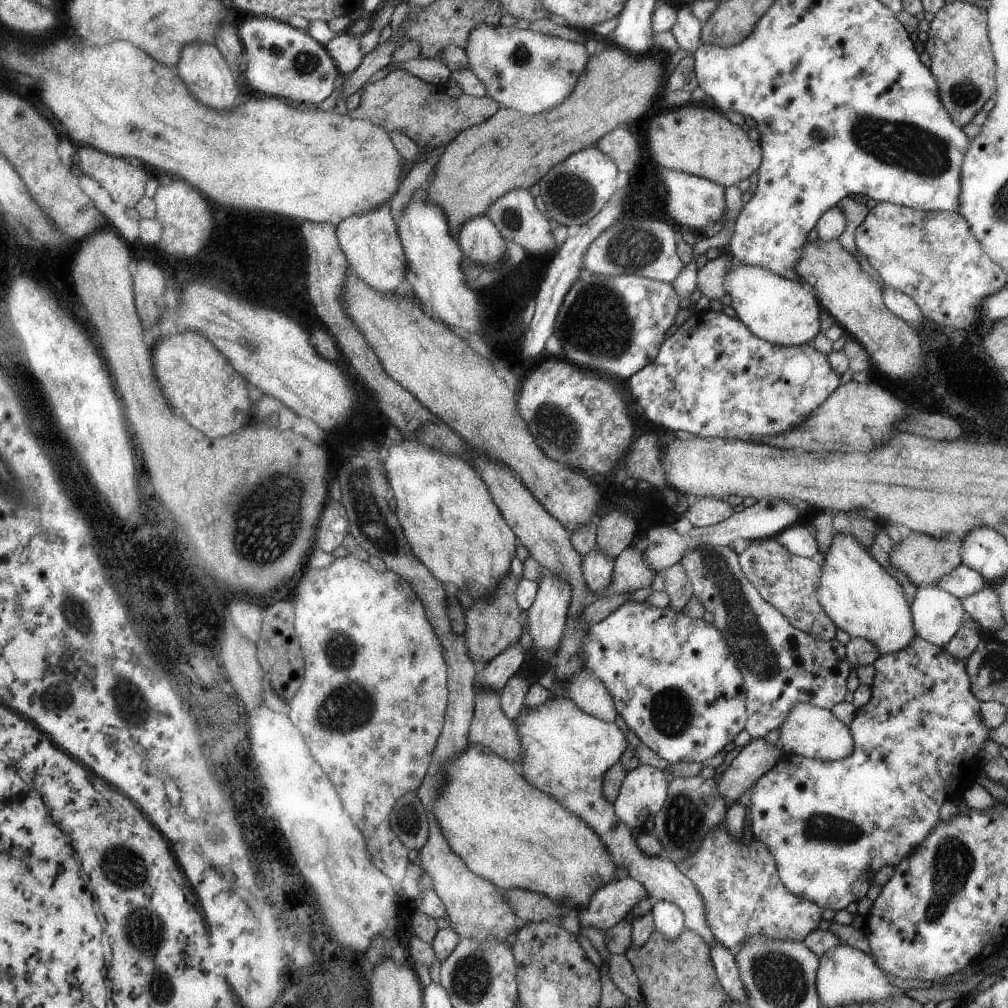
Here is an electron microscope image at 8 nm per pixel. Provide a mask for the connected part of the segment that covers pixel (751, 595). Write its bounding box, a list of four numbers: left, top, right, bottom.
[679,546,852,739]

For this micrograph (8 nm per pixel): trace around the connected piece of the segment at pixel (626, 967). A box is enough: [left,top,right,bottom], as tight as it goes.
[608,954,644,1004]

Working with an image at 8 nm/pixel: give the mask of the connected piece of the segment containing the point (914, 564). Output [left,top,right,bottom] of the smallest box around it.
[890,532,962,587]

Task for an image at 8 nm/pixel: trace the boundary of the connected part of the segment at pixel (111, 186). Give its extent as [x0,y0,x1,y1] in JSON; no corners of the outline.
[77,146,148,208]

